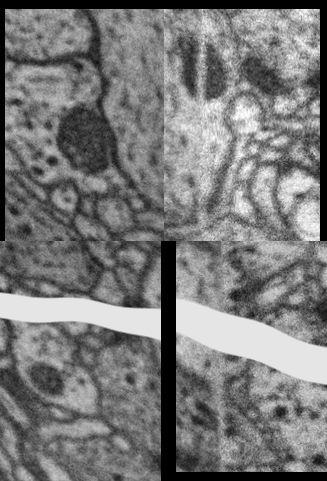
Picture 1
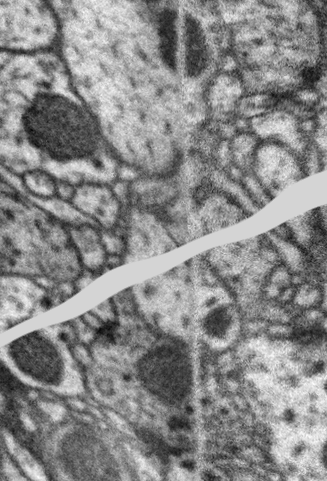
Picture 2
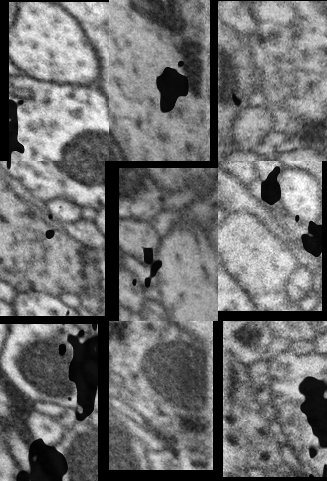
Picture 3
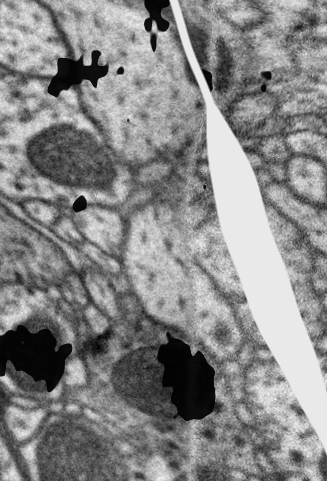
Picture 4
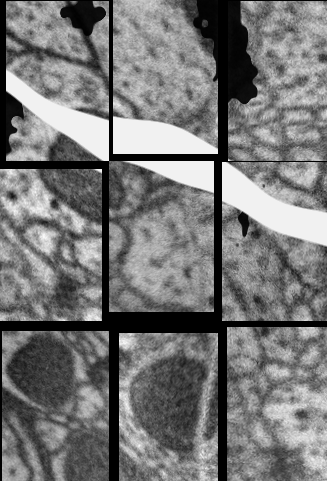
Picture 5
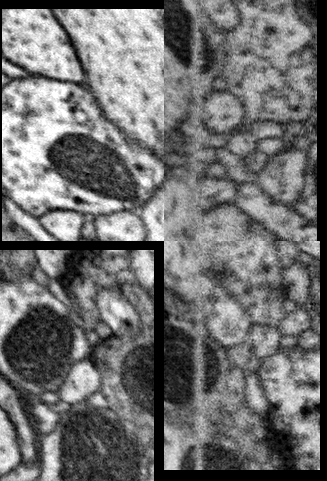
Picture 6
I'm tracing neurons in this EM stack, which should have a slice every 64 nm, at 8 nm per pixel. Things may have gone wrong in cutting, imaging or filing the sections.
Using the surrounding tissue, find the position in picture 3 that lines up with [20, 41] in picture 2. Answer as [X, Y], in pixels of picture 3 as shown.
[62, 74]

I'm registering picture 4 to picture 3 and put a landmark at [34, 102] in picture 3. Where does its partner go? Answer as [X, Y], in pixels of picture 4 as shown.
[6, 96]

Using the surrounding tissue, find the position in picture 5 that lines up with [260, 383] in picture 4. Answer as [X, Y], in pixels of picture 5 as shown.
[276, 400]

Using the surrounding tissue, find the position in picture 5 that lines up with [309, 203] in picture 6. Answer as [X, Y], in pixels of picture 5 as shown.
[324, 185]

